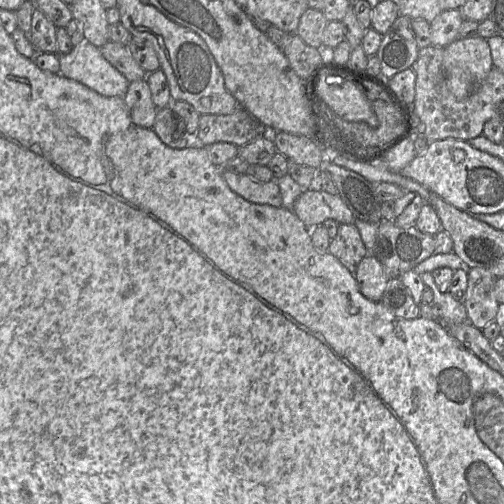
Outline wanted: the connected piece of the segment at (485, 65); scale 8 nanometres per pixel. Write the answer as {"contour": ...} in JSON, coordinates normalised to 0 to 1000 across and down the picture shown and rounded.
{"contour":[[[952,71],[905,77],[881,93],[881,153],[889,177],[909,198],[938,187],[976,135],[970,87]]]}

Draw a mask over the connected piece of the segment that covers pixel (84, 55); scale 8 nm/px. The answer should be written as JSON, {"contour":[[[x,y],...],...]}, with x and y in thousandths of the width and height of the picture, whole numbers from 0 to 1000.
{"contour":[[[165,81],[133,107],[115,107],[119,147],[210,192],[246,192],[256,161],[202,109],[198,97]]]}

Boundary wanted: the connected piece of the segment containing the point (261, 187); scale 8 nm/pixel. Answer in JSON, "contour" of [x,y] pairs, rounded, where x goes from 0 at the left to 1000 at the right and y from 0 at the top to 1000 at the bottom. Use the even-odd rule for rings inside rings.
{"contour":[[[440,339],[440,349],[456,375],[486,397],[506,405],[560,411],[556,375],[546,357],[514,361],[490,345],[466,345],[456,339]]]}

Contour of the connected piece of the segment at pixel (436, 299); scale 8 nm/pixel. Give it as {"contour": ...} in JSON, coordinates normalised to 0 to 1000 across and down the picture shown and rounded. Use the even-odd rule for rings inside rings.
{"contour":[[[853,540],[835,544],[835,552],[841,565],[859,579],[857,603],[867,611],[873,629],[867,639],[885,649],[933,637],[919,597],[901,591],[891,577],[873,579]]]}

